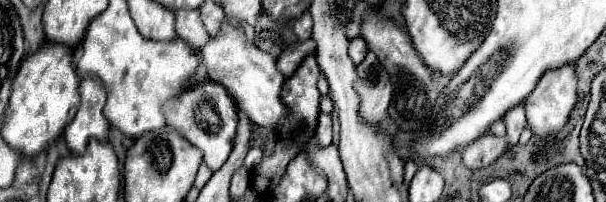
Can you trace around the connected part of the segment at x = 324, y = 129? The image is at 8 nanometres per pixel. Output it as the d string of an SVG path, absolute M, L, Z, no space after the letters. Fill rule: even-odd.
M320 113L319 115L316 142L320 144L320 147L330 146L332 142L332 117L330 114Z

